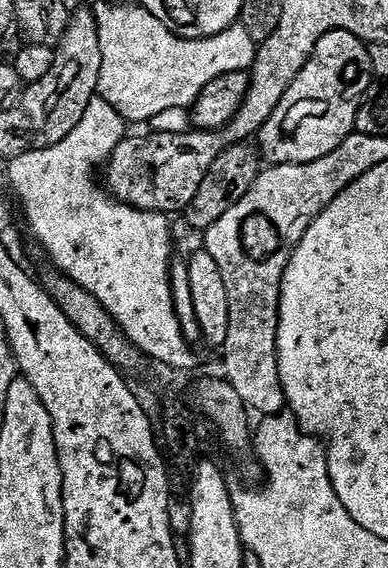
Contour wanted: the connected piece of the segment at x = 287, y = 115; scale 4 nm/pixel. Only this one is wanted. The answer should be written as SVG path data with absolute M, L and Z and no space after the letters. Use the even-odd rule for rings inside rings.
M333 30L329 34L325 34L321 38L321 42L317 42L317 46L313 50L309 62L305 62L301 74L297 74L297 78L293 78L289 90L285 90L281 102L277 102L277 110L273 110L273 114L259 132L257 148L262 159L271 166L304 164L305 162L317 162L317 158L325 158L325 154L333 154L333 150L337 150L337 146L341 146L341 142L345 142L345 138L355 131L355 119L359 113L361 88L359 92L357 85L347 81L347 71L350 70L351 64L367 66L370 63L370 47L361 38L349 34L349 30Z

